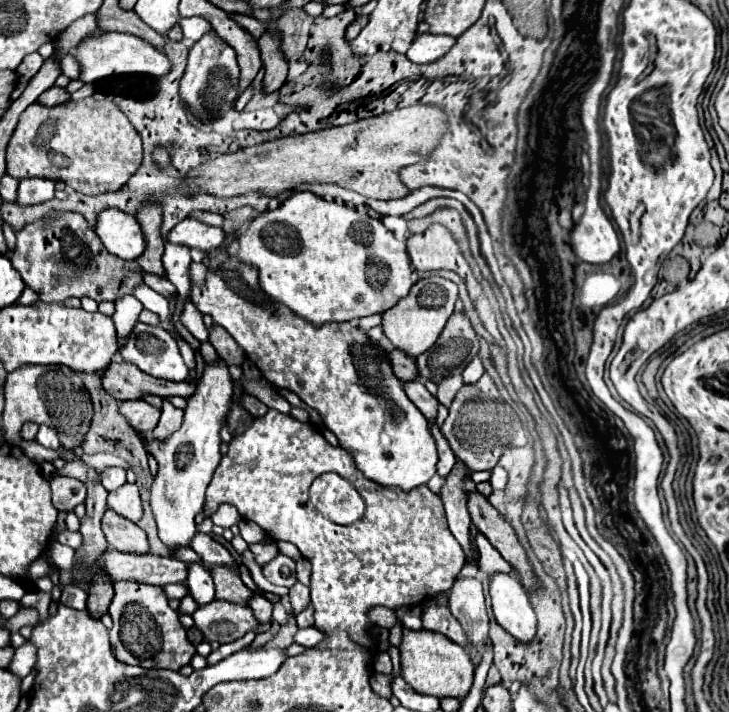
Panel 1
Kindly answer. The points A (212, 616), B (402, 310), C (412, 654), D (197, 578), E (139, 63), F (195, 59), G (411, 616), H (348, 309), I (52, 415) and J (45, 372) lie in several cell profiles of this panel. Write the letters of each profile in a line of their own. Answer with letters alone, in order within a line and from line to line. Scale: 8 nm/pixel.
A
B
C
D
E
F
G
H
I J

